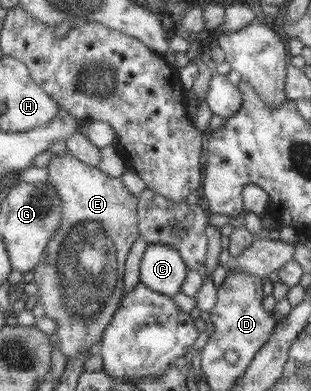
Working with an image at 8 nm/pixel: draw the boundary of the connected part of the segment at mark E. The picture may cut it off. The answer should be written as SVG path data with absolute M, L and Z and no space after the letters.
M73 154L53 155L47 168L48 181L56 187L62 199L64 217L60 229L54 231L41 262L35 267L34 283L39 287L45 317L57 323L54 340L59 342L60 352L67 357L68 363L72 357L87 354L99 346L115 311L121 307L127 256L140 236L138 197L125 188L120 177L111 177L99 167L83 163Z

